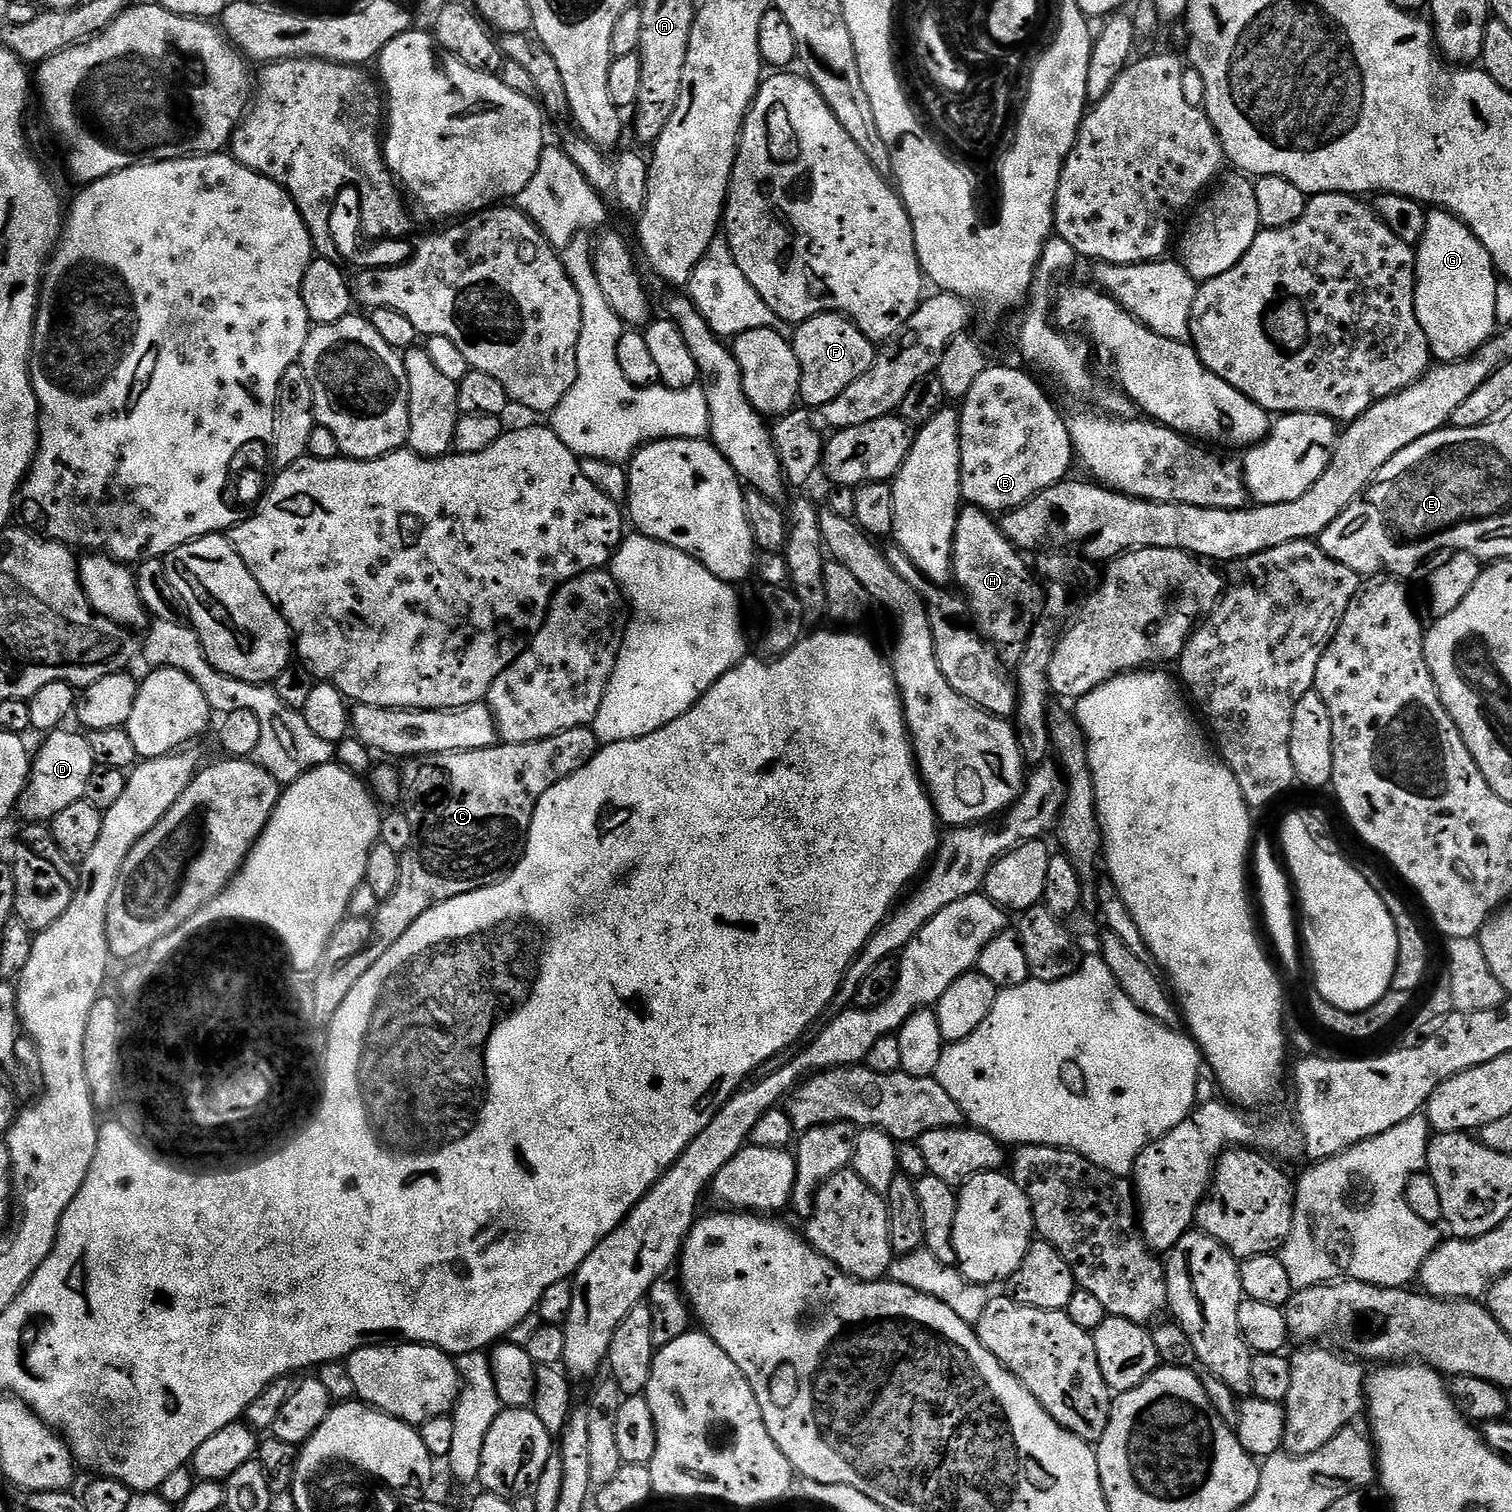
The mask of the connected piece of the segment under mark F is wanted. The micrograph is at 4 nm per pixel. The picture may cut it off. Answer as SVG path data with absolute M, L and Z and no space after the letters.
M823 312L805 320L795 329L791 342L800 367L800 400L808 403L807 407L812 410L834 402L850 382L862 378L862 374L874 366L878 351L874 341L866 338L853 320L839 312Z

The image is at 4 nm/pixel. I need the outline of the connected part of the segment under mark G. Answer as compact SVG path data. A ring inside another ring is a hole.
M1432 210L1426 218L1426 234L1416 250L1416 313L1418 322L1428 339L1428 348L1440 362L1466 360L1473 356L1497 331L1498 321L1494 310L1498 273L1490 254L1482 242L1457 216L1443 210Z

